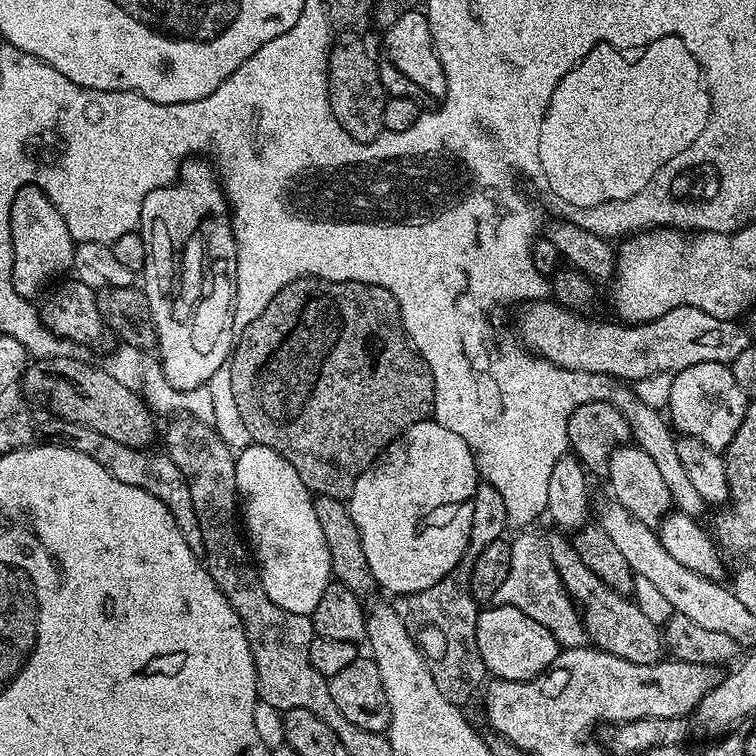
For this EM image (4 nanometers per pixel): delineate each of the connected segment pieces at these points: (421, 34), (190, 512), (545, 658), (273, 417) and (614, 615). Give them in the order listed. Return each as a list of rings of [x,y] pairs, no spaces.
[[[404,10],[388,28],[384,36],[384,45],[378,52],[380,77],[384,91],[388,96],[401,96],[417,102],[433,100],[439,102],[446,94],[446,74],[442,62],[436,53],[436,47],[430,34],[427,15],[423,11]]]
[[[72,430],[67,447],[78,450],[82,454],[92,456],[98,466],[102,466],[118,482],[126,482],[126,486],[138,486],[138,490],[146,490],[146,494],[154,494],[158,502],[170,510],[174,522],[178,522],[178,530],[182,530],[182,538],[186,538],[186,546],[198,554],[203,553],[204,543],[202,542],[202,526],[198,526],[198,514],[194,514],[194,502],[190,498],[190,486],[186,486],[186,478],[182,478],[182,470],[163,451],[150,452],[147,447],[131,448],[119,442],[114,442],[105,435],[89,430]]]
[[[492,604],[477,615],[476,637],[484,667],[497,680],[529,680],[540,676],[551,668],[562,651],[554,634],[542,622],[534,622],[530,614],[522,614],[522,610],[505,604]]]
[[[303,276],[301,280],[290,282],[282,291],[274,294],[270,306],[266,306],[266,310],[262,310],[258,318],[249,320],[247,326],[239,329],[238,339],[235,341],[230,363],[226,368],[227,372],[228,384],[232,387],[232,404],[236,407],[245,430],[248,431],[247,439],[253,444],[270,446],[270,450],[282,454],[282,458],[286,458],[286,462],[290,462],[290,466],[298,470],[309,492],[316,496],[329,496],[343,501],[347,501],[354,490],[354,482],[358,482],[358,478],[364,471],[380,459],[381,452],[392,441],[397,440],[410,426],[432,416],[432,403],[436,393],[430,366],[408,341],[408,335],[400,317],[400,307],[394,294],[390,294],[390,290],[382,286],[363,284],[353,280],[322,280],[319,276]]]
[[[563,535],[560,536],[547,537],[546,543],[560,581],[579,607],[587,639],[604,652],[626,658],[626,662],[656,664],[666,652],[661,625],[650,622],[650,618],[638,610],[635,600],[606,586],[606,582],[602,582],[590,566],[581,562],[571,543]]]

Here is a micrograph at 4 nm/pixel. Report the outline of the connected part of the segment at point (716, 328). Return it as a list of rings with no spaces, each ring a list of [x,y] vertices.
[[[552,298],[525,303],[520,310],[518,340],[527,351],[566,370],[593,372],[599,376],[615,376],[621,382],[627,380],[635,382],[651,376],[667,376],[686,370],[690,366],[698,366],[702,362],[731,365],[732,361],[738,358],[738,354],[742,354],[742,350],[750,347],[748,340],[750,333],[743,323],[714,318],[714,314],[706,314],[706,310],[698,310],[694,306],[678,306],[674,310],[666,310],[666,314],[647,320],[645,324],[627,322],[603,324],[600,320],[584,320],[588,318],[564,308]]]

